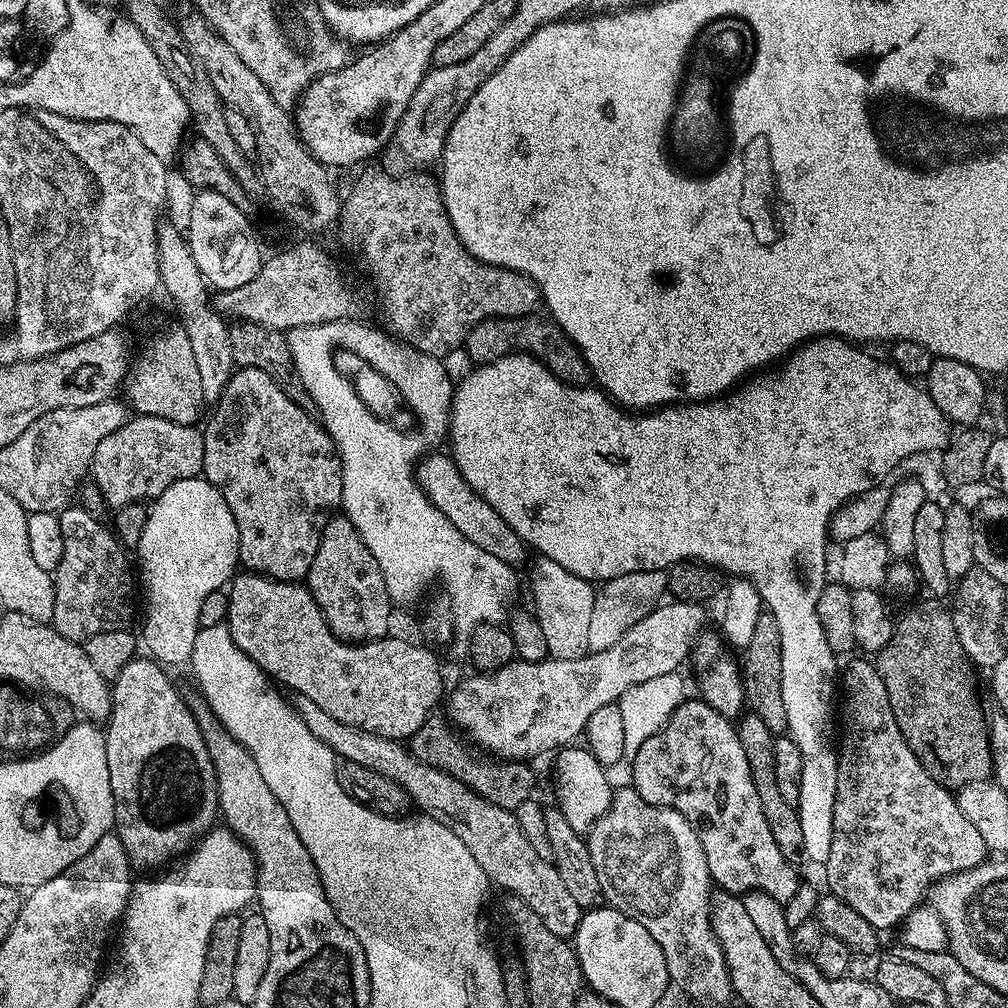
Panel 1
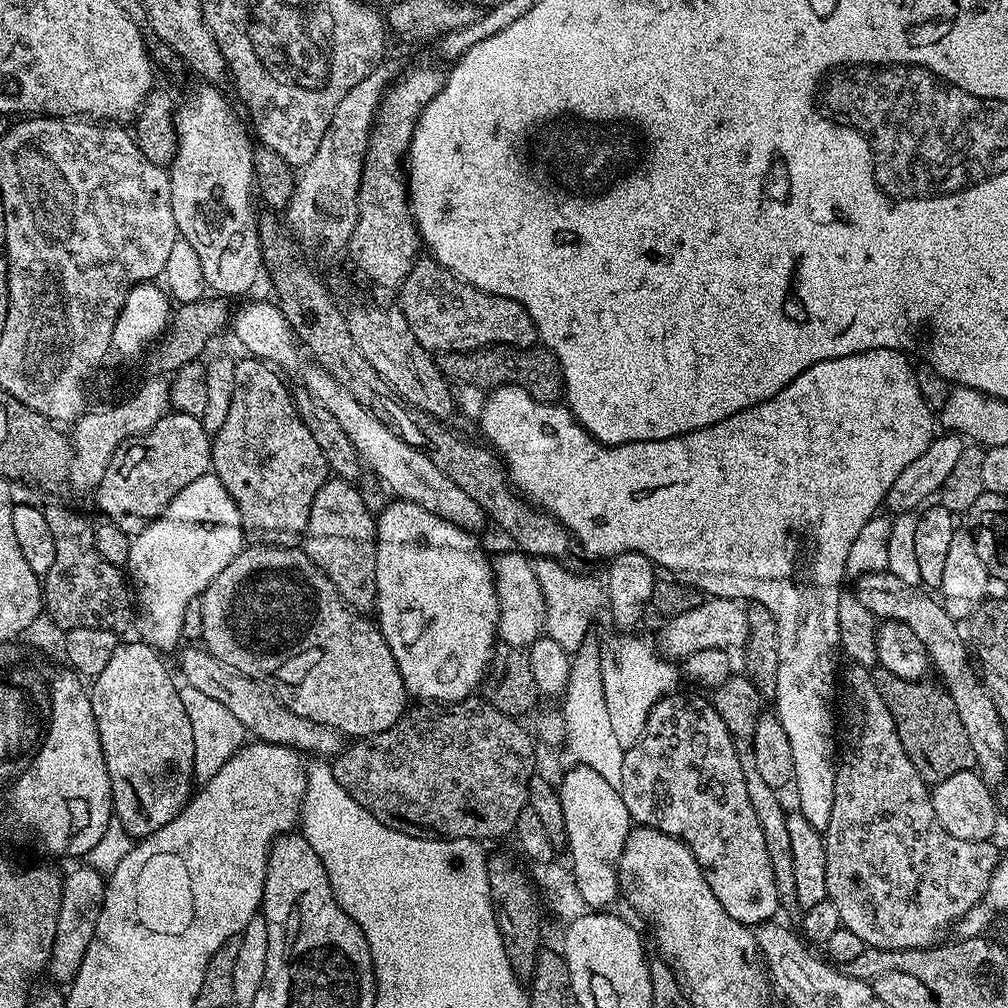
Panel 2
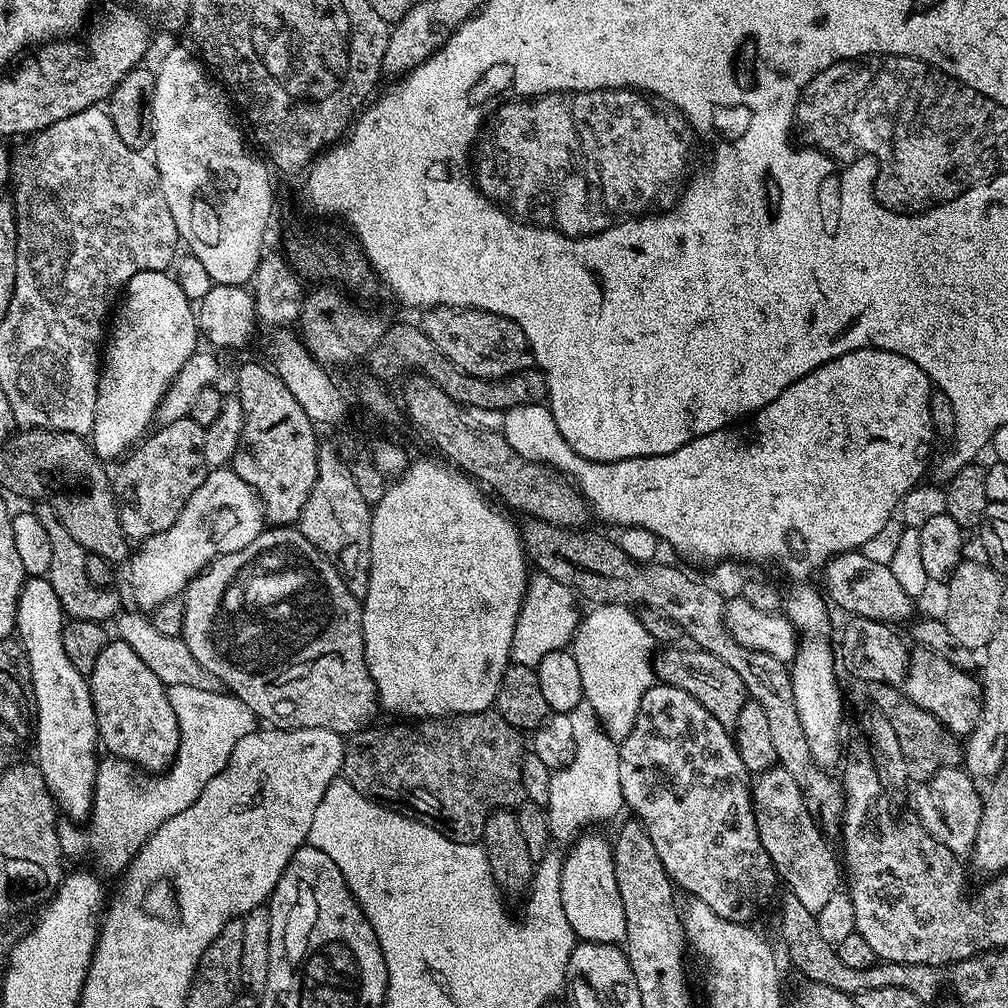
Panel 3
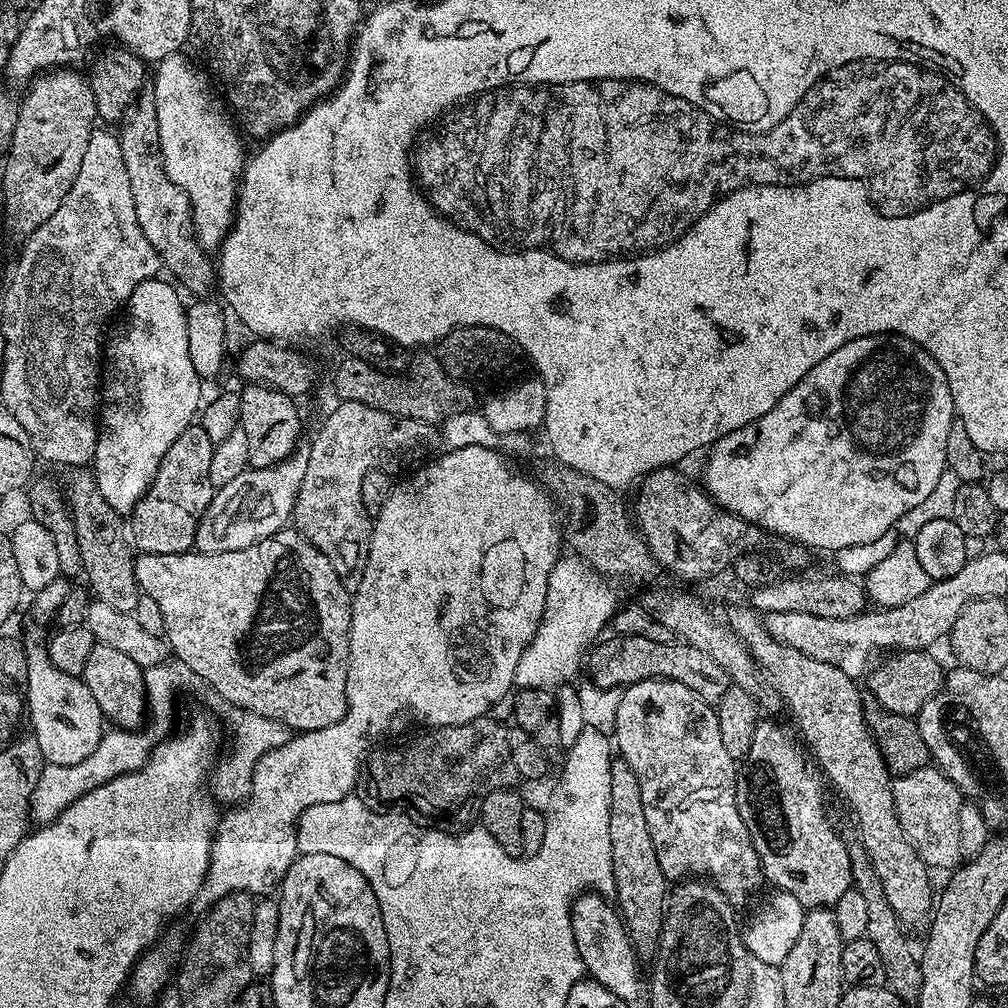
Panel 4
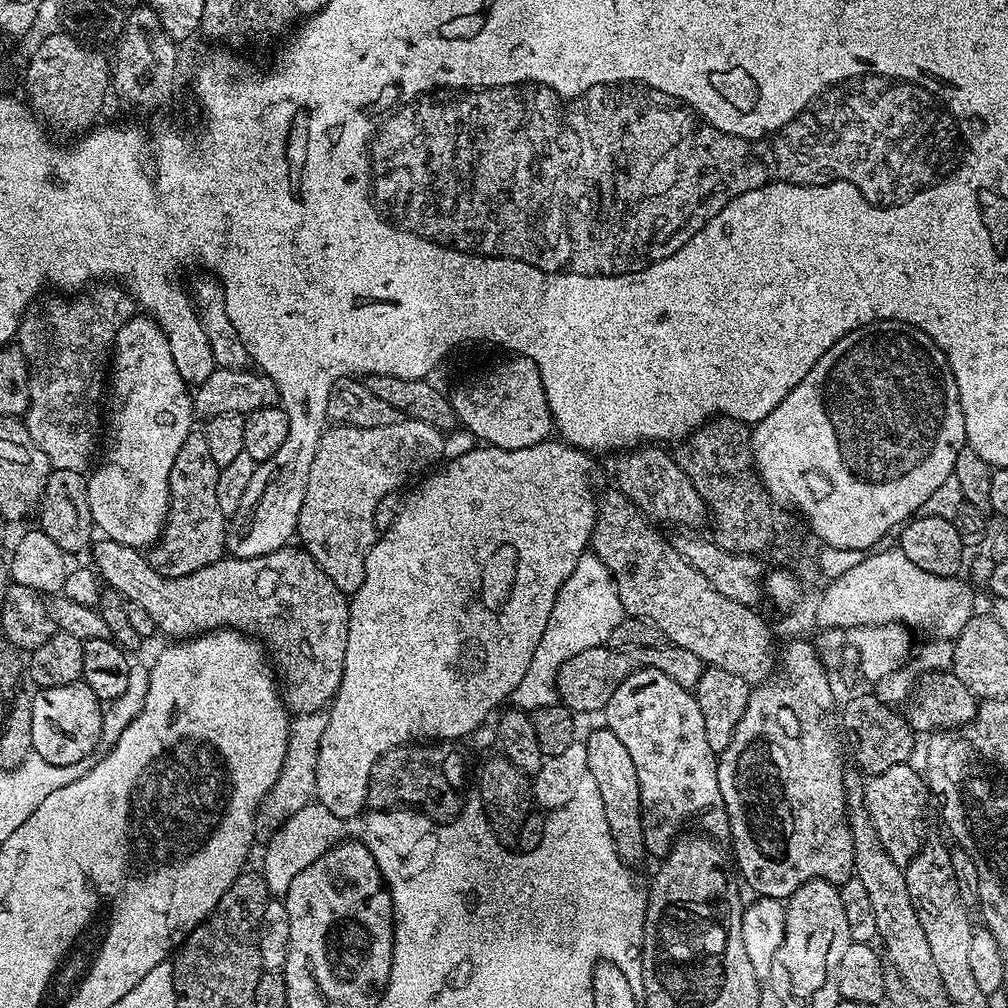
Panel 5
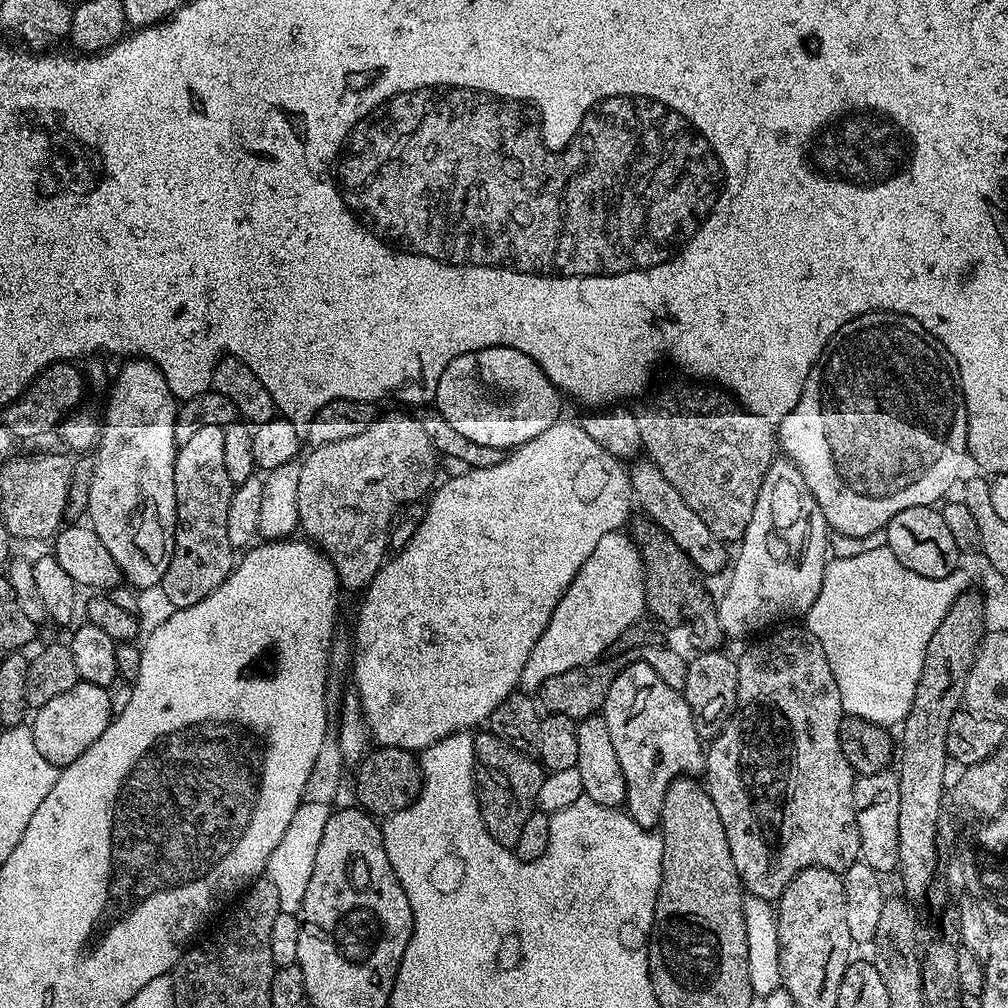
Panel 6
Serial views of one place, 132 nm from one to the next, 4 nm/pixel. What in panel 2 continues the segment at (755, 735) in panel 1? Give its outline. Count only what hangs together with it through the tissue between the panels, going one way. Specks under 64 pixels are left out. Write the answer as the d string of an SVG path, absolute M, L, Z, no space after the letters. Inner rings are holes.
M733 674L729 680L722 682L710 696L710 703L715 708L718 718L726 722L726 730L734 742L734 750L738 754L738 762L742 766L742 774L746 778L746 794L750 794L750 806L754 806L754 814L758 814L758 822L762 826L762 838L766 838L766 852L770 854L770 864L774 870L774 880L778 886L781 909L797 907L794 890L794 853L790 850L790 830L786 830L788 812L780 801L781 793L777 789L766 786L766 778L762 778L762 770L758 770L758 761L754 758L754 726L762 715L762 697L755 680L744 674Z

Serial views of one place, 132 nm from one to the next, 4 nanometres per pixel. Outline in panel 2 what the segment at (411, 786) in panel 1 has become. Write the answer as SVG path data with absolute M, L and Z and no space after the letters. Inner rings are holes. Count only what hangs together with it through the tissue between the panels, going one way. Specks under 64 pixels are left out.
M203 646L186 647L190 648L179 649L183 683L194 690L202 690L202 694L214 698L214 702L222 702L222 706L226 706L226 710L230 710L230 714L234 714L234 718L242 722L245 733L252 735L253 732L257 741L281 744L302 754L313 752L316 755L313 757L316 758L335 757L336 753L345 747L346 740L340 729L314 722L310 718L302 718L302 714L294 714L294 710L287 708L265 681L242 674L234 670L234 666L226 666L222 658L210 655L208 649Z

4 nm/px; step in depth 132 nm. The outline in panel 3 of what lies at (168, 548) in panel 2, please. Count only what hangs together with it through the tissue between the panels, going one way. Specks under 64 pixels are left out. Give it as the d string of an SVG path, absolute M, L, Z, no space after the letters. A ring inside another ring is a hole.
M231 467L214 468L209 471L207 478L190 494L182 514L166 530L157 536L151 536L150 539L143 541L139 545L140 553L133 555L130 560L132 564L132 573L129 574L128 580L132 583L132 600L137 609L145 614L151 614L160 604L168 599L179 597L184 589L188 587L195 576L199 576L213 560L219 556L230 554L234 550L242 550L258 538L258 534L264 531L266 521L264 519L264 507L260 505L260 499L256 497L256 492L238 474L232 472Z

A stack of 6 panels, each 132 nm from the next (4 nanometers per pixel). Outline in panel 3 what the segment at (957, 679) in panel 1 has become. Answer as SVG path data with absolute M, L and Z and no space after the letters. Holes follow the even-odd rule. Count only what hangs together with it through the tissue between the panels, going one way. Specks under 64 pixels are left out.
M874 682L868 684L868 696L872 699L872 704L879 715L894 726L894 735L898 738L898 746L902 750L902 758L908 767L908 776L916 782L929 780L938 770L943 768L954 768L962 760L962 744L958 737L934 714L922 710L914 702L910 702L908 695L895 684L883 684Z

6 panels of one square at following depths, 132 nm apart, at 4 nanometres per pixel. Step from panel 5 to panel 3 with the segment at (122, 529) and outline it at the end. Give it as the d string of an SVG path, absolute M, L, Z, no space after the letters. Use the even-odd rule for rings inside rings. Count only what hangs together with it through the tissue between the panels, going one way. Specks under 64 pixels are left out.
M167 271L134 274L123 297L124 305L122 300L120 313L119 308L115 313L116 321L115 316L111 321L102 352L96 413L90 433L92 451L101 461L119 461L149 435L164 395L182 366L198 350L198 316L194 304L188 301L183 286L168 275L172 274Z

